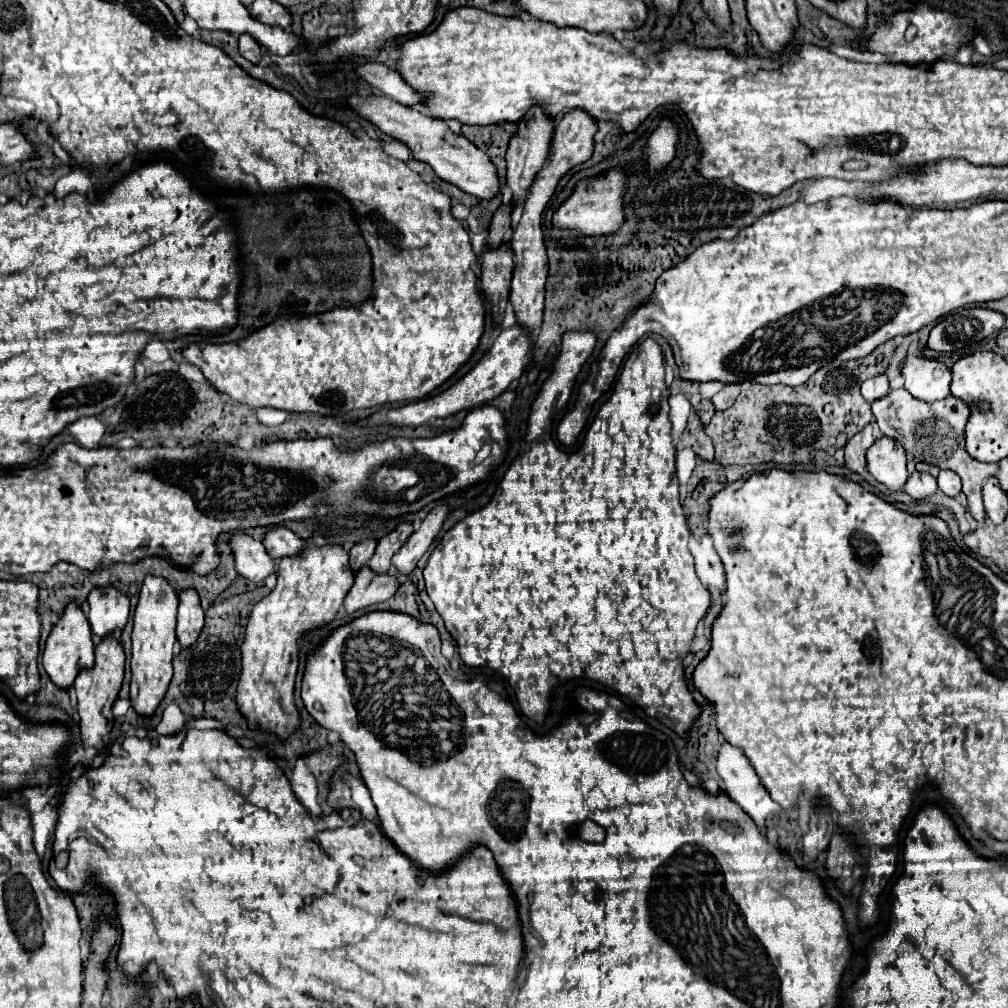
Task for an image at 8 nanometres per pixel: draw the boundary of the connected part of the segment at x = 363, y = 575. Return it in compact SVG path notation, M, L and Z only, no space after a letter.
M369 566L361 568L361 572L357 572L355 576L355 584L351 586L349 594L345 596L345 610L351 614L359 608L367 608L371 604L379 604L389 600L395 590L397 590L397 574L377 574L373 572Z

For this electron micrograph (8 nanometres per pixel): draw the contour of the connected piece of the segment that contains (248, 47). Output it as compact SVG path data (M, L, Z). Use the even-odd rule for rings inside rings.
M241 34L239 36L239 52L243 58L247 58L249 62L257 64L261 60L261 52L259 52L259 44L257 40L253 40L249 34Z

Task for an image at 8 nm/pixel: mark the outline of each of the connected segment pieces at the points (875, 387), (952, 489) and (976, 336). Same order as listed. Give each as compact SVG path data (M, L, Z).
M885 374L875 376L875 378L869 378L869 380L865 380L865 382L861 384L861 394L863 394L863 398L869 400L869 402L885 396L885 392L889 392L889 380L887 380Z
M941 470L937 482L939 482L939 490L945 492L947 496L957 496L961 492L961 478L953 470Z
M963 308L945 316L929 334L929 348L937 352L953 352L979 342L1005 326L1007 316L989 308Z

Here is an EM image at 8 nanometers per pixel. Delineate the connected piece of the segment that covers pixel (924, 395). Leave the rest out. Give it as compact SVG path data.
M907 354L901 362L901 376L905 378L905 388L919 400L935 402L951 394L951 370L939 360Z

